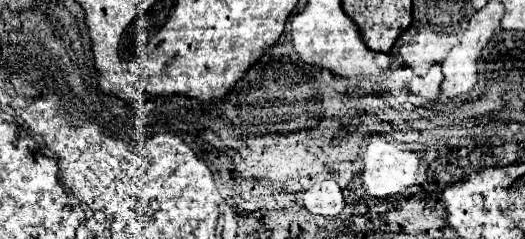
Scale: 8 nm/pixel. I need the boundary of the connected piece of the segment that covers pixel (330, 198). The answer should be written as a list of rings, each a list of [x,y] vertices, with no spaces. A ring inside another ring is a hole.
[[[332,177],[314,181],[312,187],[308,191],[304,191],[304,195],[308,195],[308,197],[304,197],[304,207],[310,213],[324,215],[324,217],[326,217],[326,213],[330,213],[330,217],[340,215],[346,205],[342,191]]]

